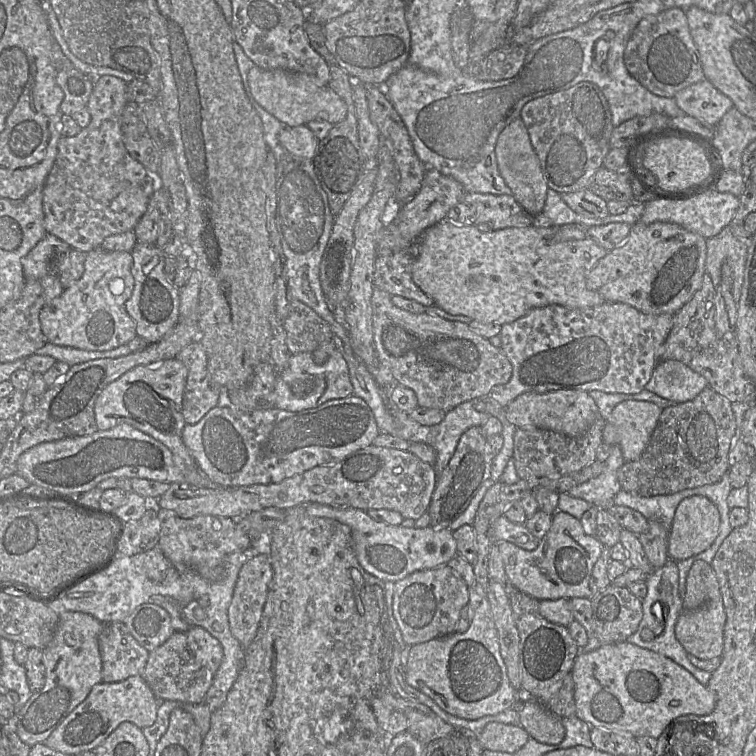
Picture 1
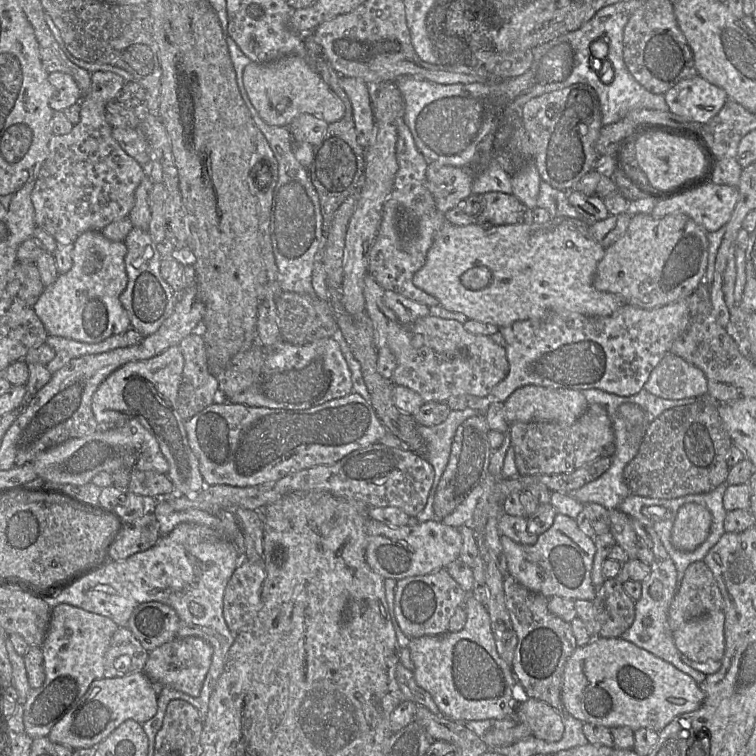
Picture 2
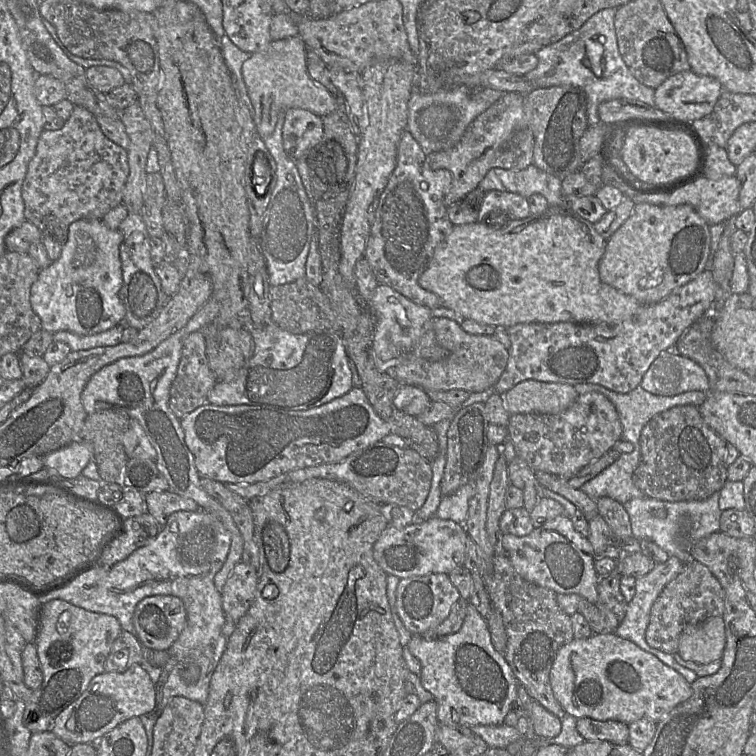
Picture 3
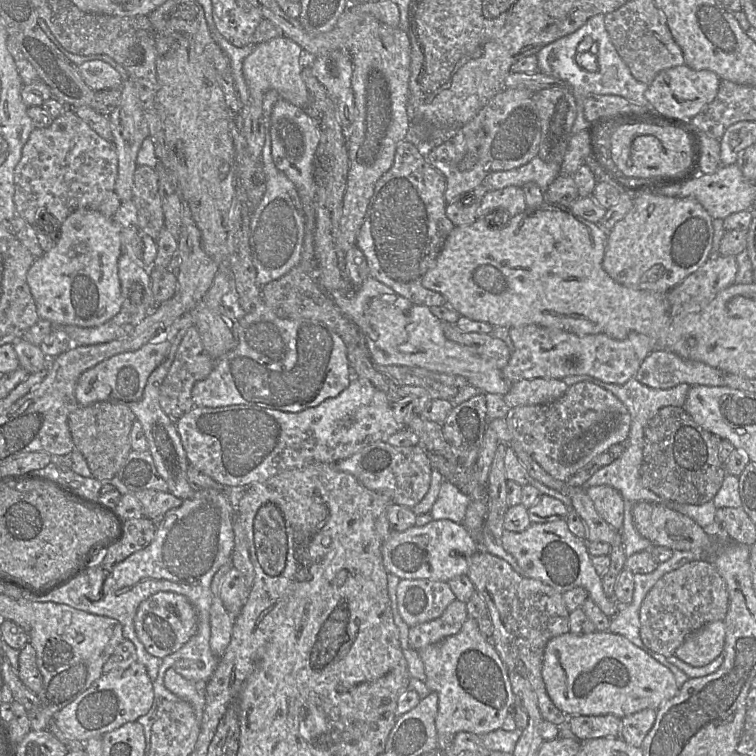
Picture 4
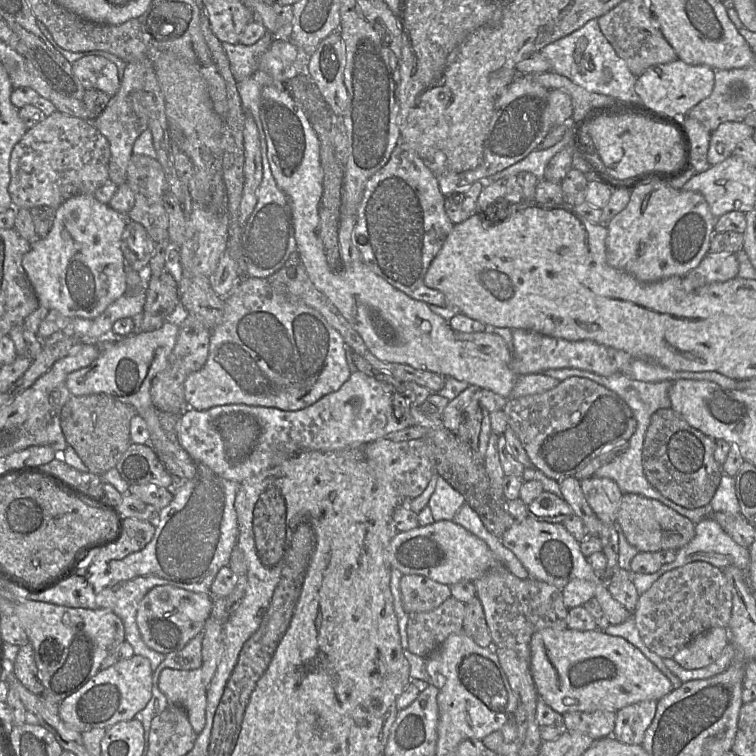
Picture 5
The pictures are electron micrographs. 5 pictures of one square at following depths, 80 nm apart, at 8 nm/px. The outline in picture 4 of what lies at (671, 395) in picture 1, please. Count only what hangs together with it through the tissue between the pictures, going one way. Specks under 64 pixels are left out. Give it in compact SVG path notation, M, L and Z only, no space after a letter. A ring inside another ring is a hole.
M653 351L642 362L634 379L655 389L679 384L724 386L724 372L704 363L690 361L669 351Z

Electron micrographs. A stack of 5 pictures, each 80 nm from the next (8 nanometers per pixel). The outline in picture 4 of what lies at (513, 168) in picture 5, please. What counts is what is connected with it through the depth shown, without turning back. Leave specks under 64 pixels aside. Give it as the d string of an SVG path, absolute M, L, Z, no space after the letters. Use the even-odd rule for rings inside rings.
M537 155L528 163L511 170L495 171L488 174L482 184L488 190L498 190L507 186L521 187L527 182L536 183L545 192L560 175L560 163L545 162Z

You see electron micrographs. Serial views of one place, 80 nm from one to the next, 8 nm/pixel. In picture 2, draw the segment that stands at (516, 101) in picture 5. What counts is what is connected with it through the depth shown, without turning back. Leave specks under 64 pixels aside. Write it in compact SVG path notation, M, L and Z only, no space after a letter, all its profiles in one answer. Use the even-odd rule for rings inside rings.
M428 162L427 188L436 208L445 213L467 199L472 194L472 182L477 171L478 167L470 169Z

